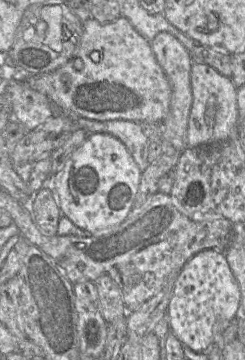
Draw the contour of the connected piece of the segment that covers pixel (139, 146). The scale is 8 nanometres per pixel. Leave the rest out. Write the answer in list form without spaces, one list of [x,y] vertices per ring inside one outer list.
[[[72,117],[79,128],[89,134],[106,133],[118,138],[128,149],[141,172],[148,165],[149,139],[138,122],[130,120],[97,121],[82,117]]]

